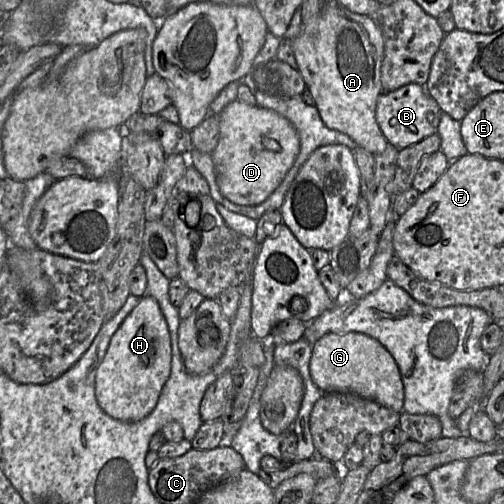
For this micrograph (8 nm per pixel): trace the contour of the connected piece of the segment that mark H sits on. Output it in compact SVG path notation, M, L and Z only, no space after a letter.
M144 295L113 334L98 367L95 396L100 408L122 422L137 422L156 407L171 372L172 348L168 324L157 301Z

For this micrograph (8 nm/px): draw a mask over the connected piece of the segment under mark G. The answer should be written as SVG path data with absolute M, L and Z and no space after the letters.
M328 333L312 345L309 372L322 393L352 393L401 413L404 387L392 355L376 339L363 333Z

